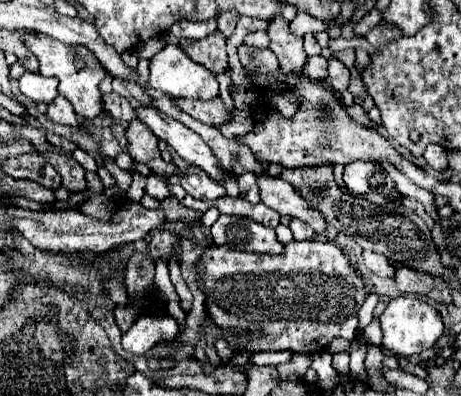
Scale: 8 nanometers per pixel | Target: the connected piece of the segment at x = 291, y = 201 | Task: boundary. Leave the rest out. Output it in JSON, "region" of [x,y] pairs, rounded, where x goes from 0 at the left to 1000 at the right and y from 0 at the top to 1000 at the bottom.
{"region":[[[581,437],[555,442],[555,452],[560,452],[560,472],[568,487],[573,518],[590,523],[607,543],[646,548],[646,553],[664,558],[685,588],[703,583],[698,538],[685,528],[672,528],[664,518],[664,508],[646,492],[646,482],[638,482],[638,472],[629,462],[616,462],[607,447],[586,447]]]}

